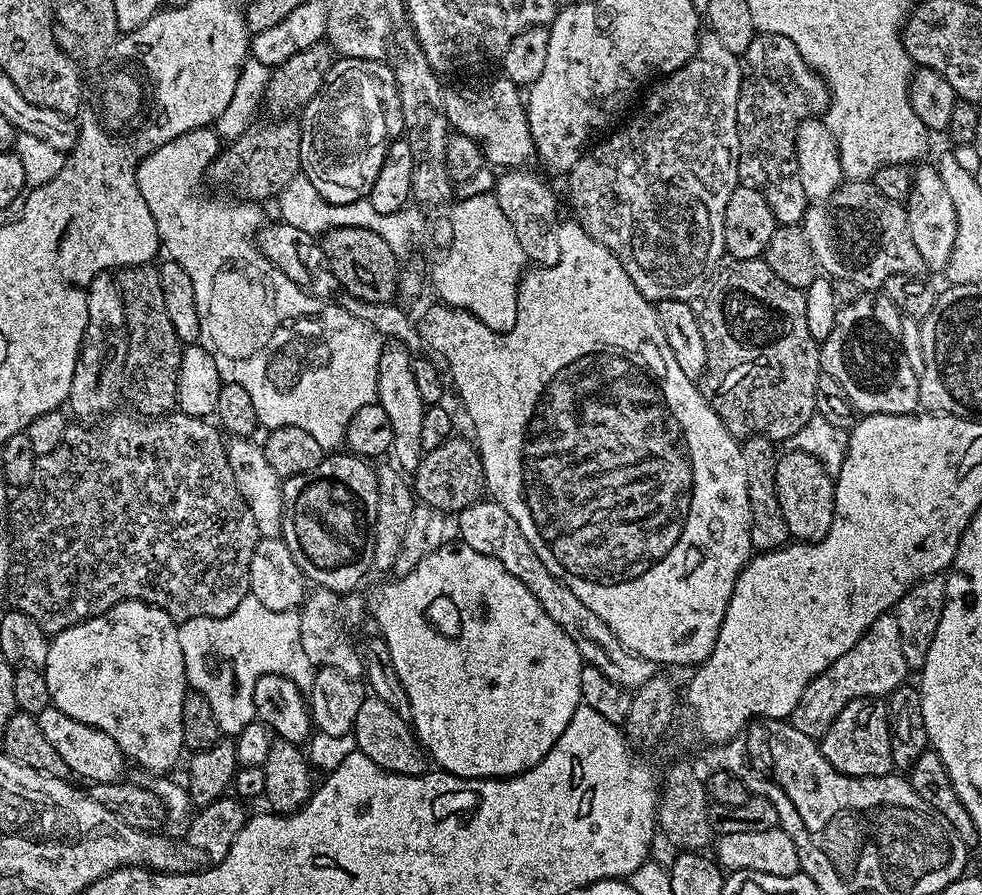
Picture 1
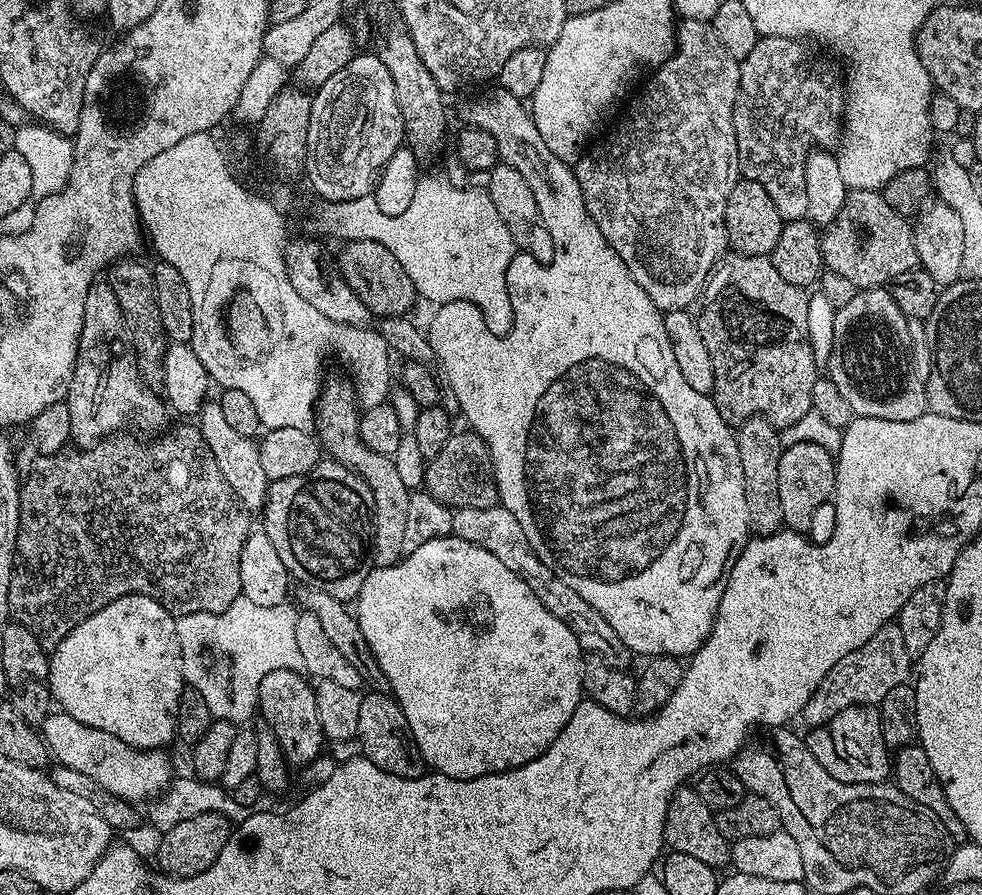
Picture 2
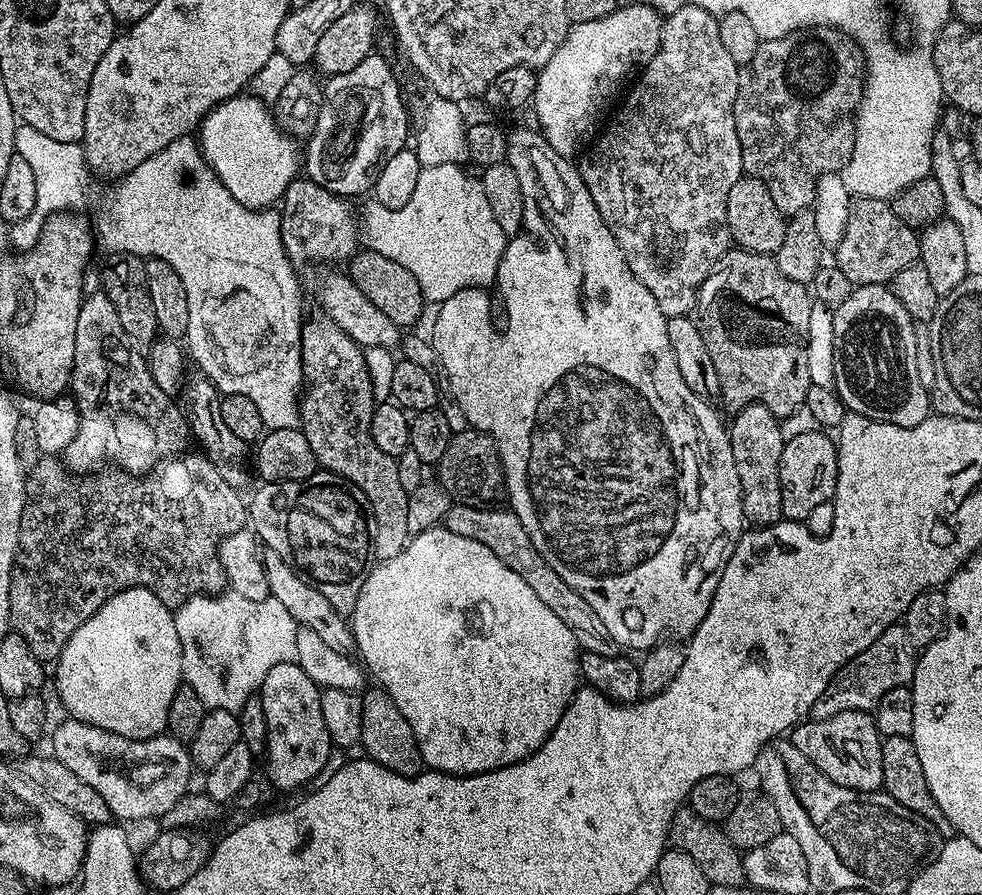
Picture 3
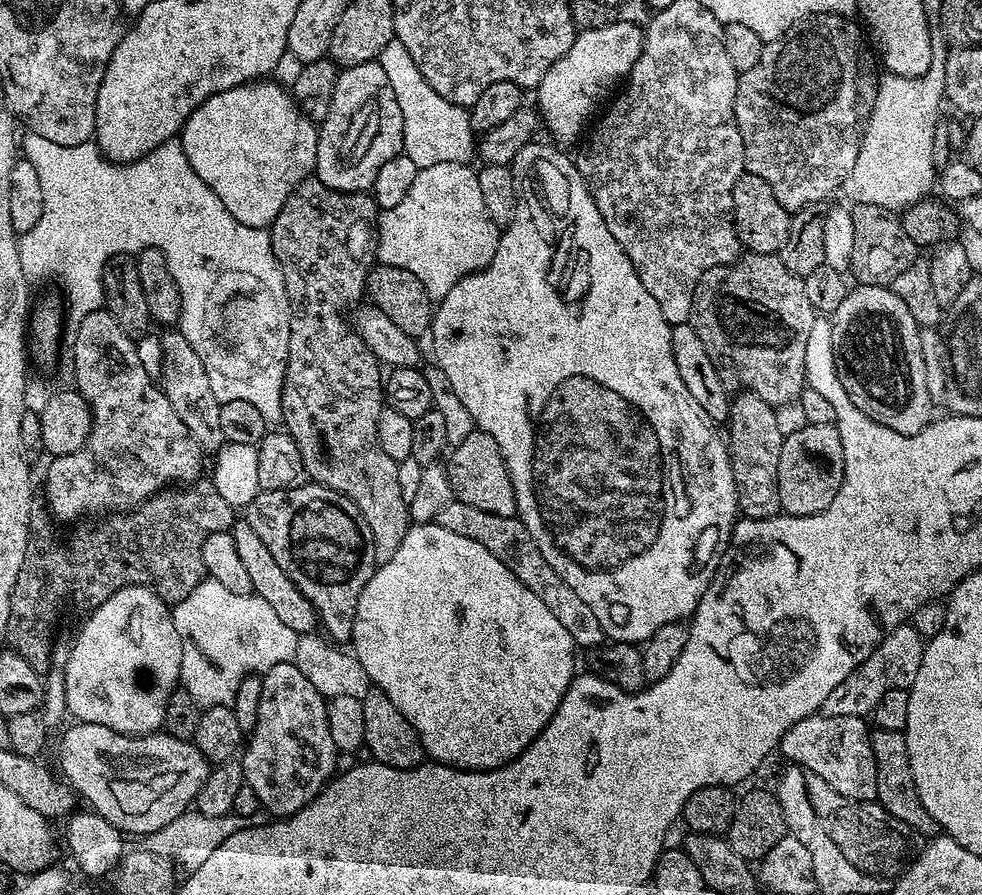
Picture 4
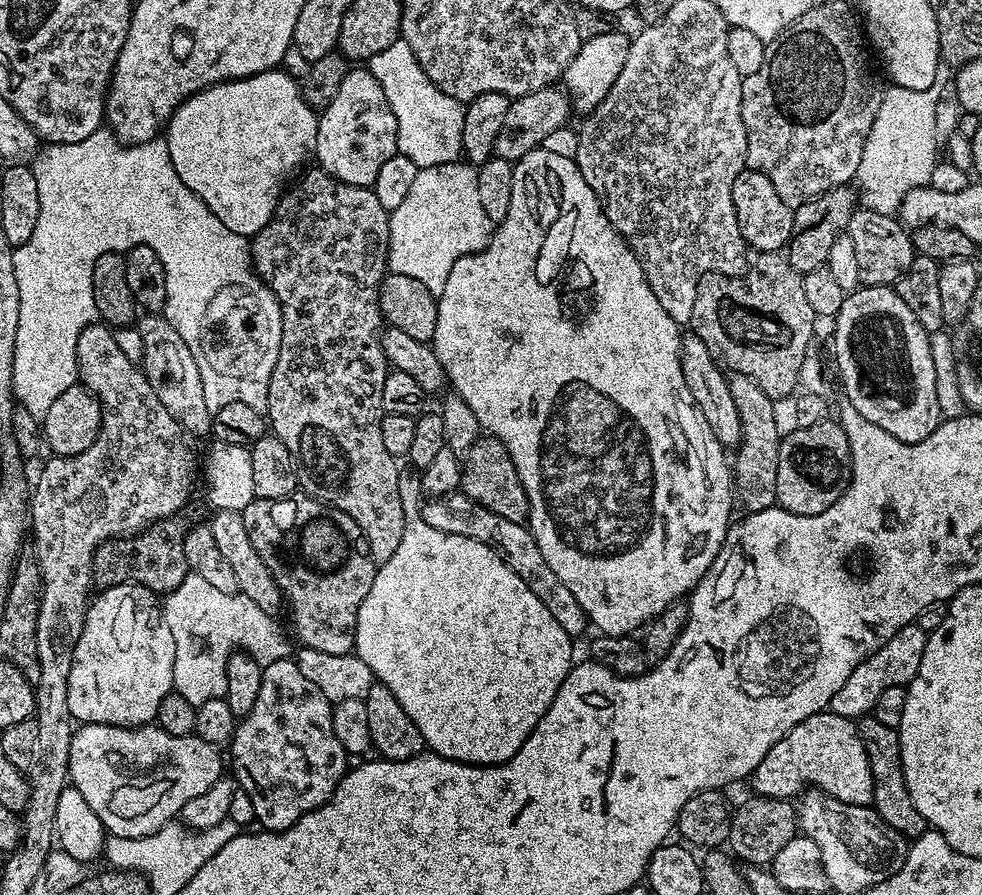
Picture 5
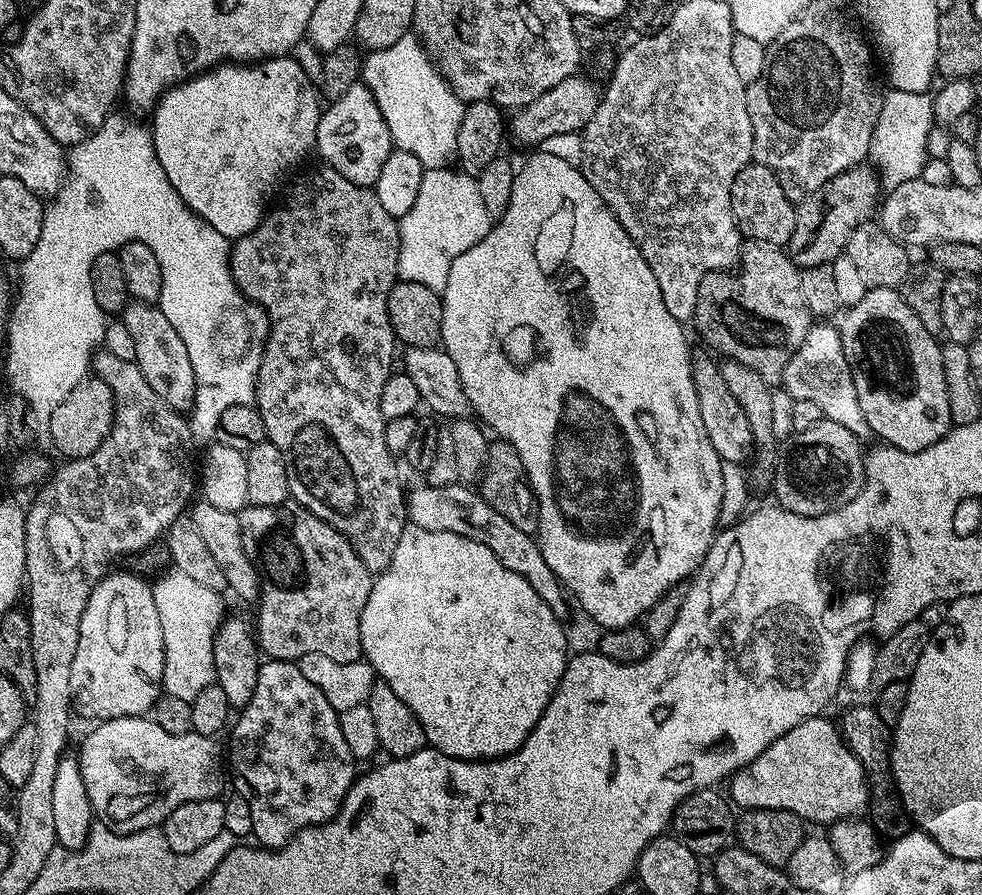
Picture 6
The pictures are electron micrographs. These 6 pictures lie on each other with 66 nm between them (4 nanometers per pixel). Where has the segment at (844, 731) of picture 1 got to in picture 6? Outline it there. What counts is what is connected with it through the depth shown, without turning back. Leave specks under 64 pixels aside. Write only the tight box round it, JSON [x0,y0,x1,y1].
[730,714,868,826]

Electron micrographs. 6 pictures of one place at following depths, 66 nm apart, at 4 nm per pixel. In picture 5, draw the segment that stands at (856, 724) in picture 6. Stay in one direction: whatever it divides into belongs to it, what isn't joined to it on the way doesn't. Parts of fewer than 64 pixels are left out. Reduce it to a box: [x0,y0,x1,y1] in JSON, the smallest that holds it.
[859,714,929,838]

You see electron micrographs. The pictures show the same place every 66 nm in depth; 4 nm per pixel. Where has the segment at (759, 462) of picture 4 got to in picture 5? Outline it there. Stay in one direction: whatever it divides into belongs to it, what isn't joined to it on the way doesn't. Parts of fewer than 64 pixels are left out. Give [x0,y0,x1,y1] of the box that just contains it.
[728,374,782,513]

